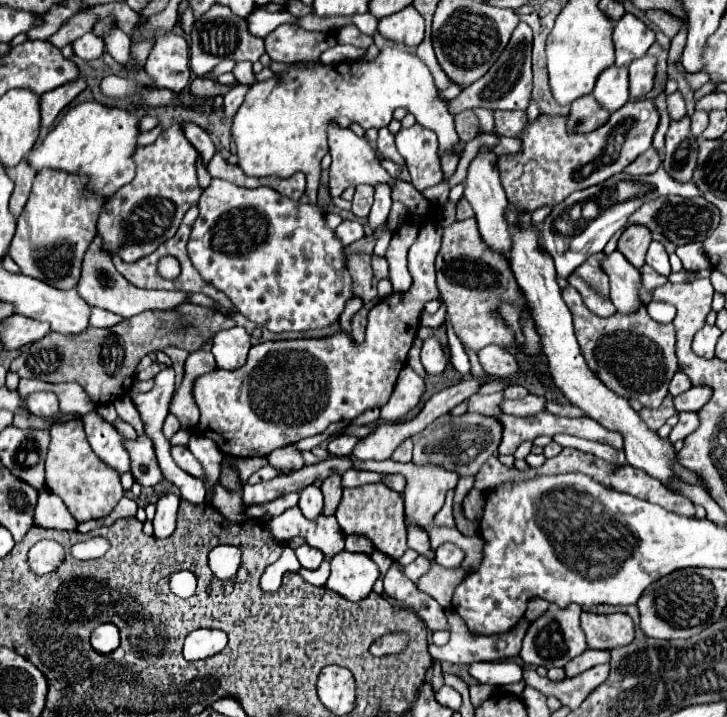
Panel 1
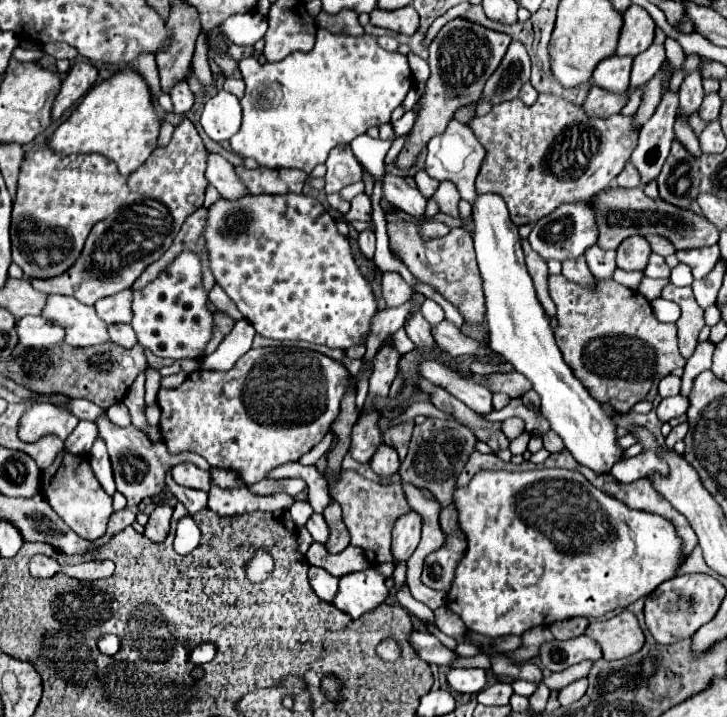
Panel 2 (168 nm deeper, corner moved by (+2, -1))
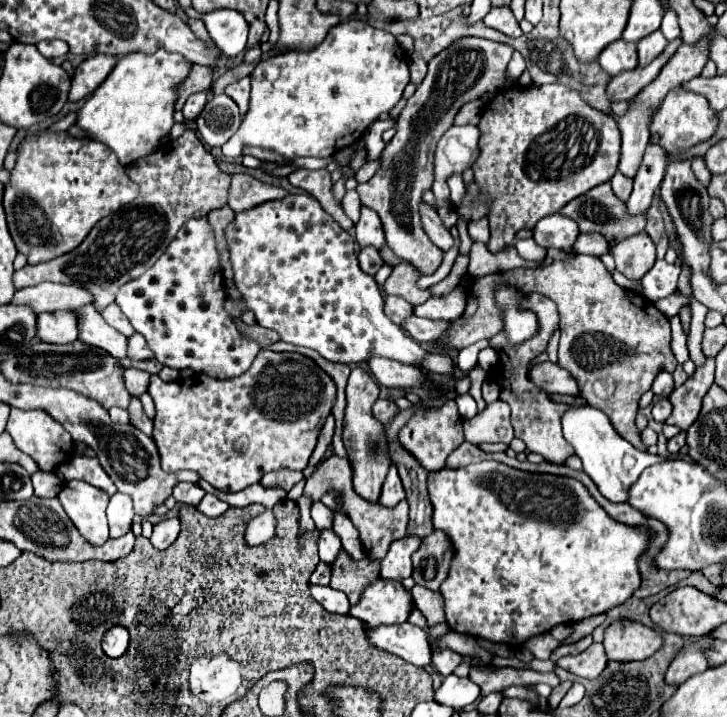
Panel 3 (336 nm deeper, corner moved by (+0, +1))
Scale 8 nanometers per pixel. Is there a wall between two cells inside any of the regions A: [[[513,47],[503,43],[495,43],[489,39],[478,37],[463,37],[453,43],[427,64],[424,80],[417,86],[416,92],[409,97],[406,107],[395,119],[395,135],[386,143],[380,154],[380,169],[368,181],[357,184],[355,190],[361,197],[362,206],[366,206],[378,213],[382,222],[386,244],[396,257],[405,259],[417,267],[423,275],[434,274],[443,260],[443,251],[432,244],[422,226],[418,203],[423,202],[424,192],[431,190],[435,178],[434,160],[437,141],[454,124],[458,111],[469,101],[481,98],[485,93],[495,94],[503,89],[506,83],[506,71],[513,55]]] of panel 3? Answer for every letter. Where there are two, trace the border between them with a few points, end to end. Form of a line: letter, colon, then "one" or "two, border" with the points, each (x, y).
A: one

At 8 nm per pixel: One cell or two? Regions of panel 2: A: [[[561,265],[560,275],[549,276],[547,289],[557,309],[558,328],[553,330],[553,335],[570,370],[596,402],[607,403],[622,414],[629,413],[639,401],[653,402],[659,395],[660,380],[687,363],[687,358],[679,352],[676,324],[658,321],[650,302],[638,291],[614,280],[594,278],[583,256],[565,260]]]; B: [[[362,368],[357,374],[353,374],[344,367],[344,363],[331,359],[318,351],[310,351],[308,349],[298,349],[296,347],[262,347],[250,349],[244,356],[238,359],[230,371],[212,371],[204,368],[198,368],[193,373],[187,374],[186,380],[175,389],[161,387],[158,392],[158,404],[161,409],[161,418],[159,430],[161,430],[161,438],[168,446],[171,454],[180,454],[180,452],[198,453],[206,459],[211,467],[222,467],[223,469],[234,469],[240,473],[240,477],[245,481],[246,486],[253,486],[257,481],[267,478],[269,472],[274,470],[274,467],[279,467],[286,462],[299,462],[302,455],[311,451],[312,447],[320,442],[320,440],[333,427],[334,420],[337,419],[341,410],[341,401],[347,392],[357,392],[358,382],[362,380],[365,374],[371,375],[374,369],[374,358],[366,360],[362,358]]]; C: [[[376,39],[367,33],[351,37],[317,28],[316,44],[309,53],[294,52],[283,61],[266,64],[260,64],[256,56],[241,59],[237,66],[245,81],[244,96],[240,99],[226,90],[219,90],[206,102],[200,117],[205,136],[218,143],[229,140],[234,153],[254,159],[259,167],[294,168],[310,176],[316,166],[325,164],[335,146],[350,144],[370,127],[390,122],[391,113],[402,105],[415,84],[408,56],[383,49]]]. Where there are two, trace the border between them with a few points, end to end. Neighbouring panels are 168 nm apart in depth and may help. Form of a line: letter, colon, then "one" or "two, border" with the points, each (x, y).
A: two, border (561, 274), (590, 289), (596, 285), (597, 280)
B: one
C: two, border (240, 99), (239, 106), (242, 111), (240, 126), (229, 139)

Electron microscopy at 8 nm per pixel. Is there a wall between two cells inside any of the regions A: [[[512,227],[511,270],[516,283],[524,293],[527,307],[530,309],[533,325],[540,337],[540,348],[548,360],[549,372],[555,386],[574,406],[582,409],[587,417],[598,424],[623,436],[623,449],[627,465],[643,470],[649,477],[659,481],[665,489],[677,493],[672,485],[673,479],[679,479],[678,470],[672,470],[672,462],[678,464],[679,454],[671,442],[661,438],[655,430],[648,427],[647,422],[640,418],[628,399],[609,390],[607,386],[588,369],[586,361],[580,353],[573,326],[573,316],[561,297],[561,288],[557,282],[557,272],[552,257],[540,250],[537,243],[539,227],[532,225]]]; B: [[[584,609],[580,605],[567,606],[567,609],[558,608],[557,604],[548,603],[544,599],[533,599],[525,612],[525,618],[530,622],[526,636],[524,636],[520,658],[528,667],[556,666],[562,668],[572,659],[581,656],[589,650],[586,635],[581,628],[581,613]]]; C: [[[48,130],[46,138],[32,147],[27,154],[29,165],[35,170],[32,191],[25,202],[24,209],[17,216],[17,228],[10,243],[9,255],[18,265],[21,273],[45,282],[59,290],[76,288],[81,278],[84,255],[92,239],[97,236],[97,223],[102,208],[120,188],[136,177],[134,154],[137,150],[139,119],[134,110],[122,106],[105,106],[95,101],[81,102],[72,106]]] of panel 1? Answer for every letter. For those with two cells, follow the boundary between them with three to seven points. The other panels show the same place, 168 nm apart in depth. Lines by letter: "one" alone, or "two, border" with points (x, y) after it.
A: one
B: two, border (549, 603), (548, 608), (530, 623)
C: two, border (35, 171), (49, 167), (80, 174), (87, 180), (87, 186), (93, 192), (109, 197)

